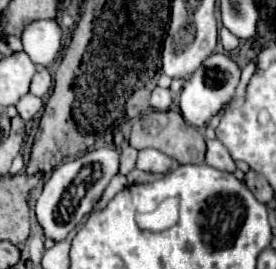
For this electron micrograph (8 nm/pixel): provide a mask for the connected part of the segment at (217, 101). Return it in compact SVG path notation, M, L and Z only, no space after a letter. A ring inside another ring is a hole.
M218 54L218 56L206 58L206 62L194 72L192 80L184 84L182 94L180 94L180 112L186 118L186 122L198 128L208 124L212 114L216 114L222 108L222 104L232 98L238 86L238 80L240 80L240 68L228 56Z

